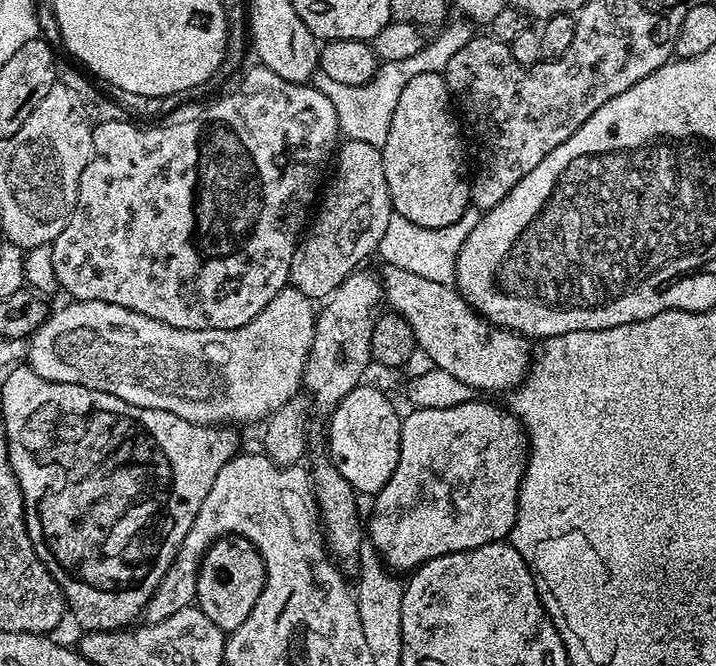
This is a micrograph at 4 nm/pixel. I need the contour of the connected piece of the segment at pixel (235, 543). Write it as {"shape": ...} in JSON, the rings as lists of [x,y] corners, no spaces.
{"shape":[[[223,536],[215,540],[200,560],[196,575],[195,603],[225,634],[232,634],[251,621],[264,590],[264,563],[260,551],[241,536]]]}

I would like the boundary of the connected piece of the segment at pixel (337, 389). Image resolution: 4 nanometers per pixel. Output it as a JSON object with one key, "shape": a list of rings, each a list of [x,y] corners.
{"shape":[[[357,270],[347,276],[319,309],[312,349],[304,367],[302,388],[311,403],[325,410],[336,408],[350,390],[359,388],[372,359],[372,331],[382,312],[382,280],[372,272]]]}

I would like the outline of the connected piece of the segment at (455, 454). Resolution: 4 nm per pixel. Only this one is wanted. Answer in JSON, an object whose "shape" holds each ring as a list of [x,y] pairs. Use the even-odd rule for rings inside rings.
{"shape":[[[473,398],[462,402],[458,406],[446,406],[445,408],[417,408],[411,409],[409,416],[403,417],[400,425],[400,461],[386,486],[382,486],[380,492],[375,493],[376,505],[372,508],[372,517],[367,517],[366,534],[370,543],[376,547],[385,565],[392,570],[415,570],[427,560],[433,560],[439,556],[445,556],[451,552],[469,552],[471,548],[477,548],[483,544],[494,544],[511,537],[512,527],[518,514],[518,494],[520,483],[524,477],[524,471],[528,468],[528,437],[523,424],[512,415],[511,411],[499,408],[496,404],[487,404],[487,399]]]}

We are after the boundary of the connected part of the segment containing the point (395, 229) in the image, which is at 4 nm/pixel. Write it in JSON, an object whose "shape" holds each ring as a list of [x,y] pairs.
{"shape":[[[470,204],[461,211],[455,221],[442,227],[434,227],[431,224],[422,226],[420,224],[423,223],[394,212],[377,248],[378,256],[381,256],[383,263],[413,271],[414,274],[433,279],[434,282],[449,284],[455,279],[457,252],[480,221],[481,215],[481,209]]]}

